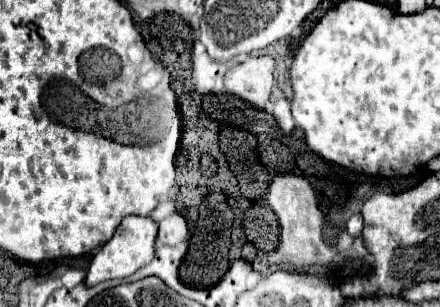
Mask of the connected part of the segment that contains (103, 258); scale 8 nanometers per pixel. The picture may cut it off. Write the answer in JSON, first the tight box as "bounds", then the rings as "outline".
{"bounds":[86,215,158,287],"outline":[[[128,215],[122,219],[120,227],[116,227],[114,237],[94,255],[92,265],[86,275],[86,285],[94,287],[106,279],[122,279],[124,275],[132,275],[140,267],[148,265],[154,257],[154,241],[156,241],[158,225],[150,217],[140,217],[140,215]]]}

